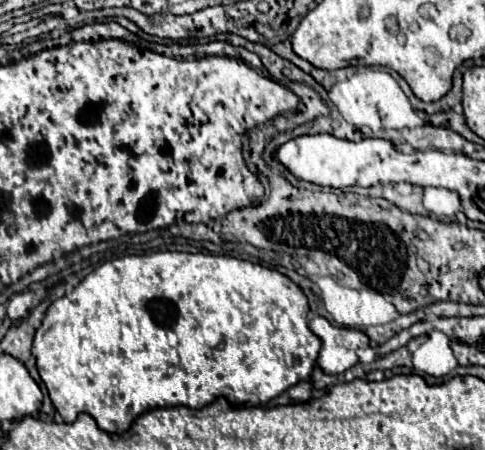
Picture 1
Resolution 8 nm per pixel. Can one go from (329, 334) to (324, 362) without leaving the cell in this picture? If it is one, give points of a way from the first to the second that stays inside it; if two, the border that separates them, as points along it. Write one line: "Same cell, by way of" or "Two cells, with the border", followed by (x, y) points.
Same cell, by way of (329, 348)

